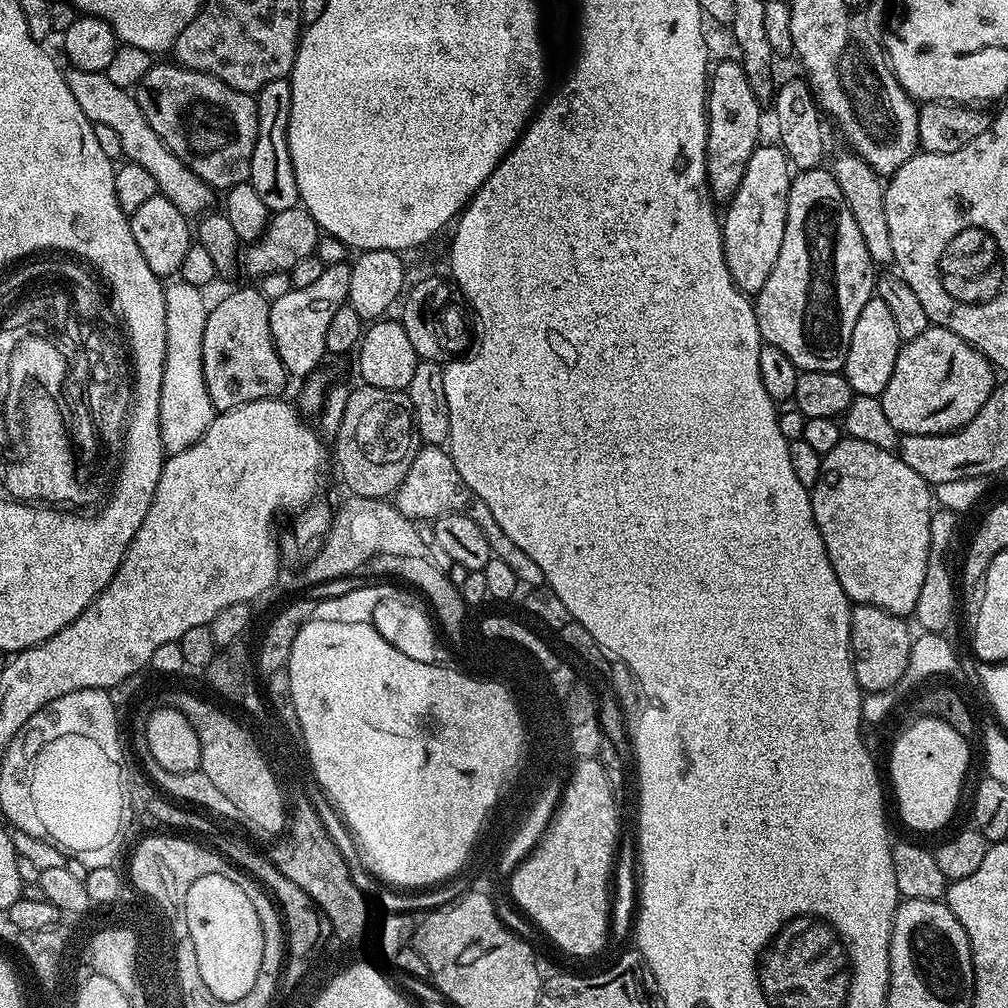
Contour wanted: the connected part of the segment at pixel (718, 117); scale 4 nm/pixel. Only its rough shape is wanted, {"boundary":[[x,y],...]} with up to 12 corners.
{"boundary":[[739,59],[708,81],[708,189],[738,190],[761,143],[762,101]]}

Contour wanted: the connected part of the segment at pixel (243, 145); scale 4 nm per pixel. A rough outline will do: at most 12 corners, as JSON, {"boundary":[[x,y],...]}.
{"boundary":[[153,63],[150,130],[213,190],[249,183],[255,95]]}

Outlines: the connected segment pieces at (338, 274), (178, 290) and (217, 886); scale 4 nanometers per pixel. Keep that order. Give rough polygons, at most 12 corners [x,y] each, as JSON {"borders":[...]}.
{"borders":[[[348,262],[271,301],[270,334],[289,377],[311,377],[348,302]],[[165,287],[165,453],[194,446],[218,415],[202,374],[209,301]],[[206,874],[186,890],[205,990],[246,998],[264,957],[247,891]]]}

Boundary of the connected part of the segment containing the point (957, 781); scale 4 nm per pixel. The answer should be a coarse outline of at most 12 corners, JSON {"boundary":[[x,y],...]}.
{"boundary":[[921,715],[892,744],[888,772],[908,828],[952,820],[969,741]]}

